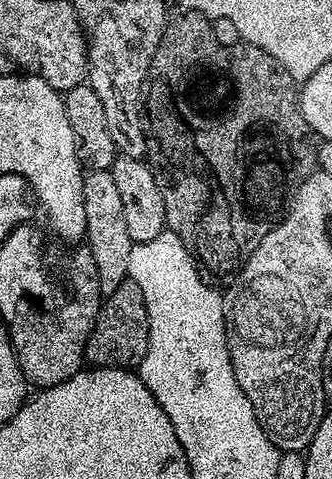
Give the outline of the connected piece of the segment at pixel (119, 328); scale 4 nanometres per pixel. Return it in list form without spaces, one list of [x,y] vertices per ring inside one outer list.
[[[131,280],[123,281],[117,281],[114,292],[100,302],[96,323],[84,349],[84,361],[89,367],[136,368],[148,351],[148,313],[142,300],[142,288],[138,288],[138,284]]]

